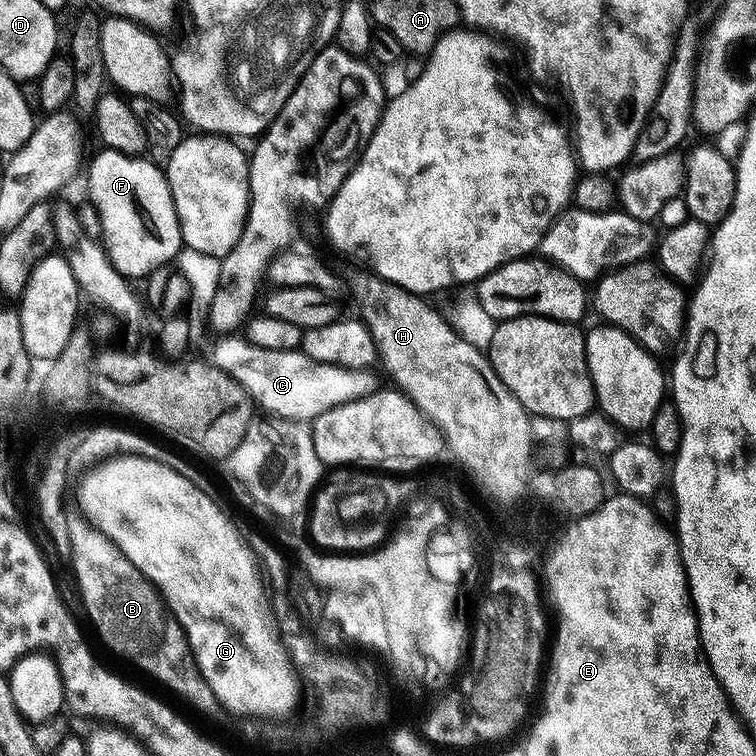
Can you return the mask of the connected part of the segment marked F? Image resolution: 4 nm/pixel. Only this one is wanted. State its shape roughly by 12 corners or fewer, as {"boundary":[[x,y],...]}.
{"boundary":[[100,150],[87,199],[125,278],[182,252],[168,178]]}

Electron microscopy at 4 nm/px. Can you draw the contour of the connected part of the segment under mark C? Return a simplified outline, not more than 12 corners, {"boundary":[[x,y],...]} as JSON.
{"boundary":[[224,334],[210,363],[282,420],[311,422],[377,391],[338,368]]}

